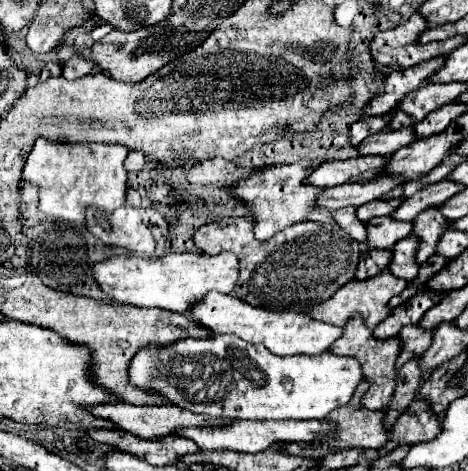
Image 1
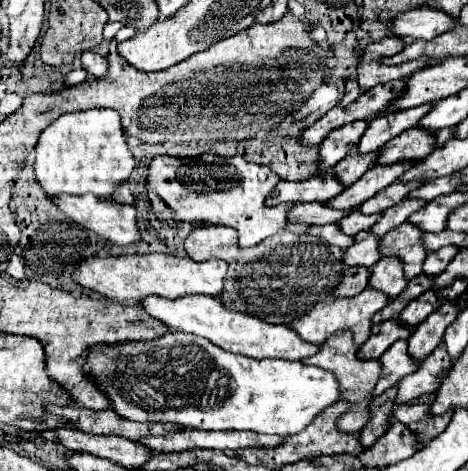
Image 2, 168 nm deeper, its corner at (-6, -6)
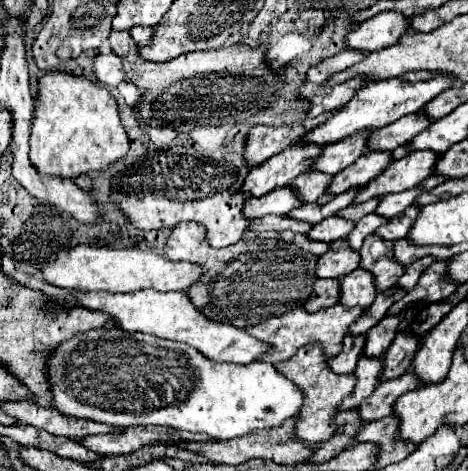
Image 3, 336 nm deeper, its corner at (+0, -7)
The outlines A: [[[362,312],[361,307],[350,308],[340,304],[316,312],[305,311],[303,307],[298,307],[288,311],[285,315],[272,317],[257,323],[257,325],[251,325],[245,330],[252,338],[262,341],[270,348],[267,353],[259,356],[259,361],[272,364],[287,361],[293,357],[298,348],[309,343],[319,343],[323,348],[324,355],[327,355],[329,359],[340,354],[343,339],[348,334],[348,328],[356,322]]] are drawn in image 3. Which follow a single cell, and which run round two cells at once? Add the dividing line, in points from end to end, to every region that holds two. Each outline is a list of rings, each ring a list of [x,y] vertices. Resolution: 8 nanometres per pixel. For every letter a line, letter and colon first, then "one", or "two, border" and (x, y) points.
A: one

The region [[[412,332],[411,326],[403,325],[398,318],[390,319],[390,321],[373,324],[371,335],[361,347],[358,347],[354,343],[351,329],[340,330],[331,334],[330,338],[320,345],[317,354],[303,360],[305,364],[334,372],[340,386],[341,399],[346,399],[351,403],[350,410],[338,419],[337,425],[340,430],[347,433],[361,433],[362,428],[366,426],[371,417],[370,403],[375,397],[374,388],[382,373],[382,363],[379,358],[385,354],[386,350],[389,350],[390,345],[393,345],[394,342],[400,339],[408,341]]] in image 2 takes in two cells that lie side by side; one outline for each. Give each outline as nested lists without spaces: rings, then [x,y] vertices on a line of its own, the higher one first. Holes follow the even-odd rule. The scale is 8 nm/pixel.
[[[398,318],[390,319],[379,324],[373,324],[371,335],[359,347],[358,359],[374,359],[379,360],[386,350],[389,350],[390,345],[394,342],[408,338],[412,335],[413,329],[411,326],[403,325]]]
[[[351,329],[340,330],[330,335],[319,347],[317,354],[303,360],[305,364],[320,367],[324,370],[334,372],[335,378],[340,386],[341,399],[346,399],[351,403],[350,410],[340,416],[337,425],[340,430],[347,433],[358,432],[361,430],[368,419],[370,419],[370,403],[374,399],[374,388],[382,373],[382,363],[374,359],[358,359],[359,347],[355,345]]]

